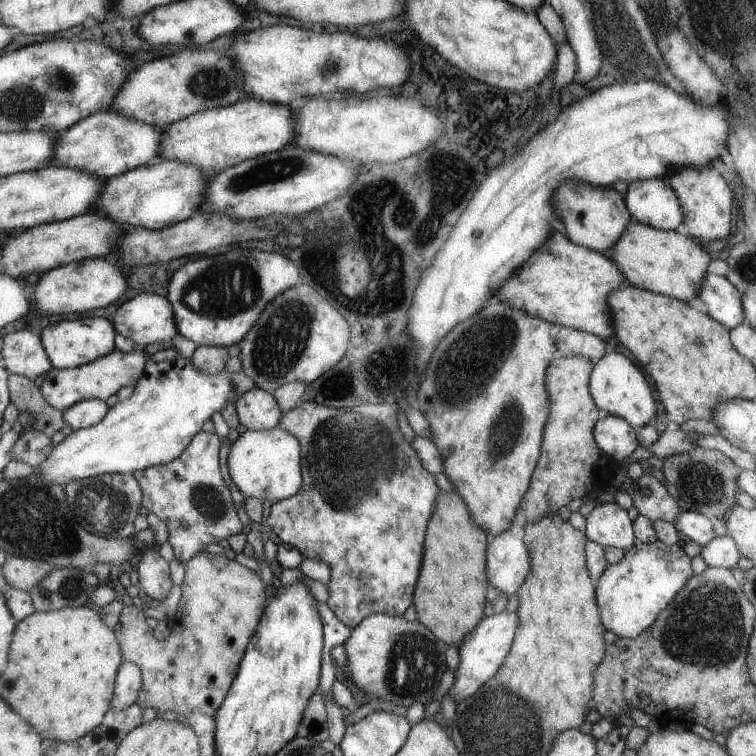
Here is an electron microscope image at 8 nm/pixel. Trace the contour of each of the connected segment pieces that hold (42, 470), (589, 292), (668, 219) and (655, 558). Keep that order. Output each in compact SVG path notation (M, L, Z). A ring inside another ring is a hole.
M166 349L148 358L145 373L133 386L131 396L117 401L107 409L99 424L72 431L37 468L43 482L48 485L67 486L72 480L96 477L103 473L135 473L136 470L172 461L187 448L193 437L201 431L205 420L223 407L223 400L231 392L229 376L224 371L216 375L205 374L182 358L177 350Z
M553 232L547 240L545 246L541 246L539 262L535 262L535 250L529 256L529 262L523 262L519 270L515 270L513 278L507 278L495 292L499 302L509 304L517 310L523 310L525 314L537 317L560 327L571 327L577 330L585 330L591 334L601 335L601 338L612 340L612 318L609 313L606 298L613 289L622 286L625 278L622 272L616 267L612 259L608 259L599 251L589 250L587 247L572 243L564 232Z
M664 179L634 180L628 183L624 203L630 218L664 231L674 231L679 222L676 194Z
M657 539L652 543L635 541L619 562L608 564L603 569L597 579L596 603L604 630L618 637L635 638L655 621L657 613L671 602L692 575L687 556L669 560L669 554L683 554L679 545L678 542L677 545L666 546Z

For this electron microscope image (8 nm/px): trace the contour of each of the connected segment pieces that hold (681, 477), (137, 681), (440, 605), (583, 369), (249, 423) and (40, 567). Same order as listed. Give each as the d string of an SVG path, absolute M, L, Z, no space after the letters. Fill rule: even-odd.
M695 447L689 452L672 454L663 459L661 471L665 477L665 482L661 484L670 494L670 497L677 503L681 511L695 511L696 513L704 514L707 518L719 519L723 511L735 503L733 492L739 488L736 486L734 480L741 471L734 465L734 462L730 458L727 458L727 456L718 450Z
M129 661L121 662L120 669L117 670L110 707L121 710L135 703L141 683L140 668Z
M454 490L439 491L424 534L425 558L412 594L416 620L446 646L458 646L483 618L488 577L485 574L486 532L472 521L464 499Z
M555 355L548 364L544 379L548 391L549 412L543 430L543 444L540 445L539 460L528 490L514 515L513 525L523 527L545 515L556 514L572 498L584 499L584 490L605 489L611 478L615 477L612 458L596 445L593 434L596 421L602 415L592 401L591 391L588 389L588 378L593 365L589 359L577 355Z
M257 386L238 396L233 403L238 422L245 426L247 431L276 427L283 414L274 396Z
M16 556L7 557L1 566L8 586L24 591L30 591L55 569L57 568L47 561Z

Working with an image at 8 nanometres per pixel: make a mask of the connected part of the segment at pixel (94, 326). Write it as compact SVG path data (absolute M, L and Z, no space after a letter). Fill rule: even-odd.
M85 317L78 320L64 319L47 325L42 330L41 337L54 368L77 368L101 358L115 348L113 327L102 317Z

